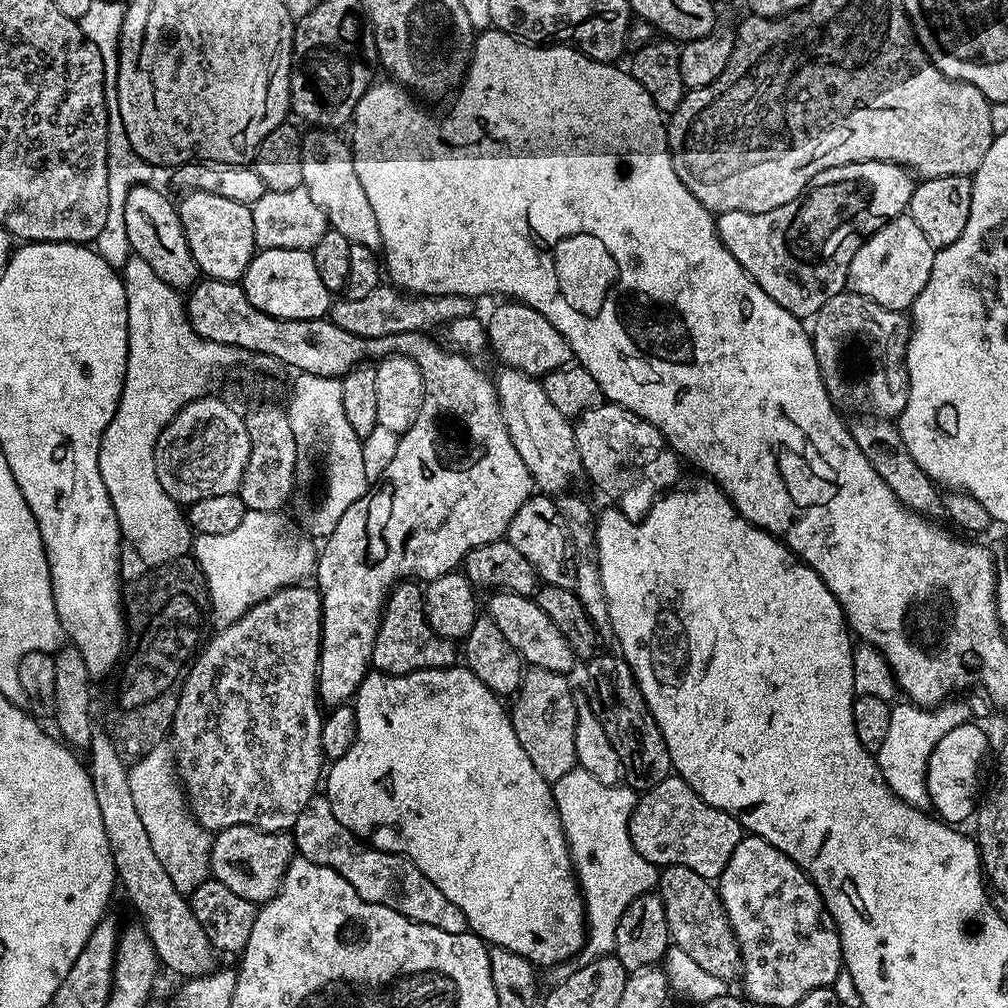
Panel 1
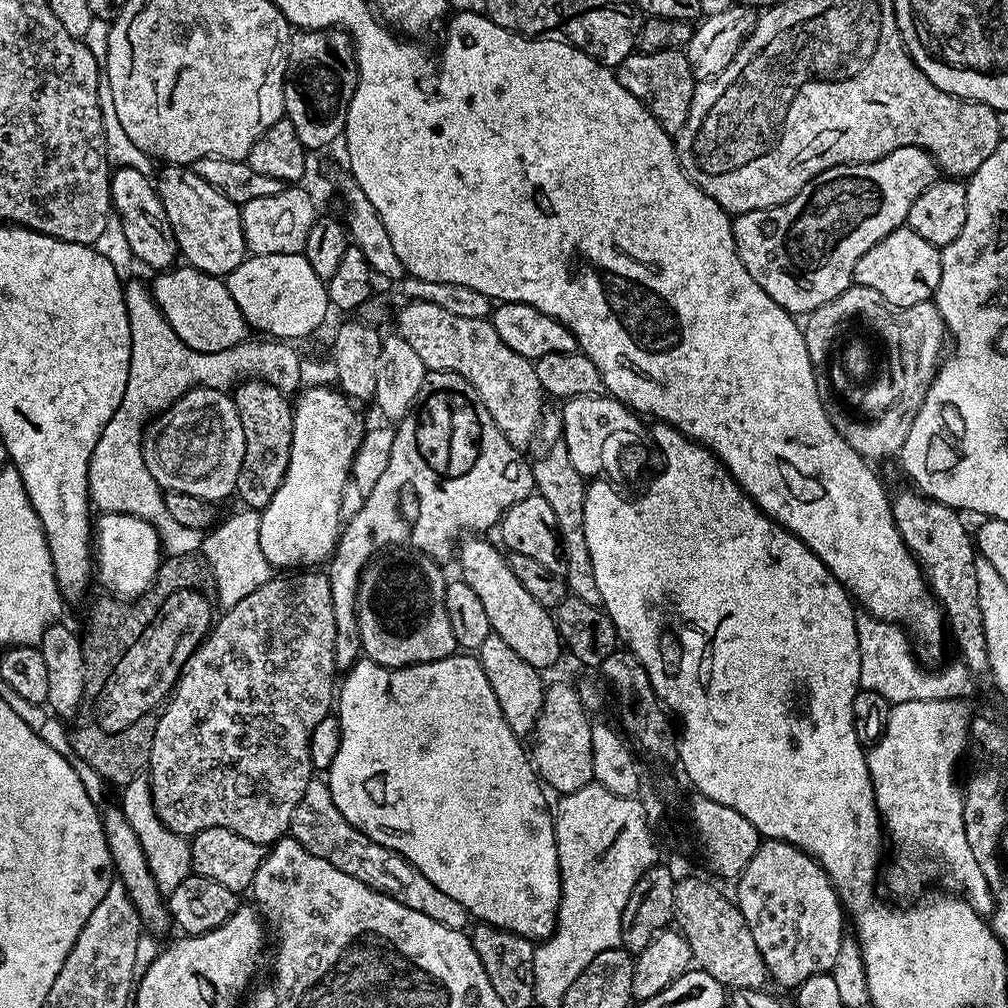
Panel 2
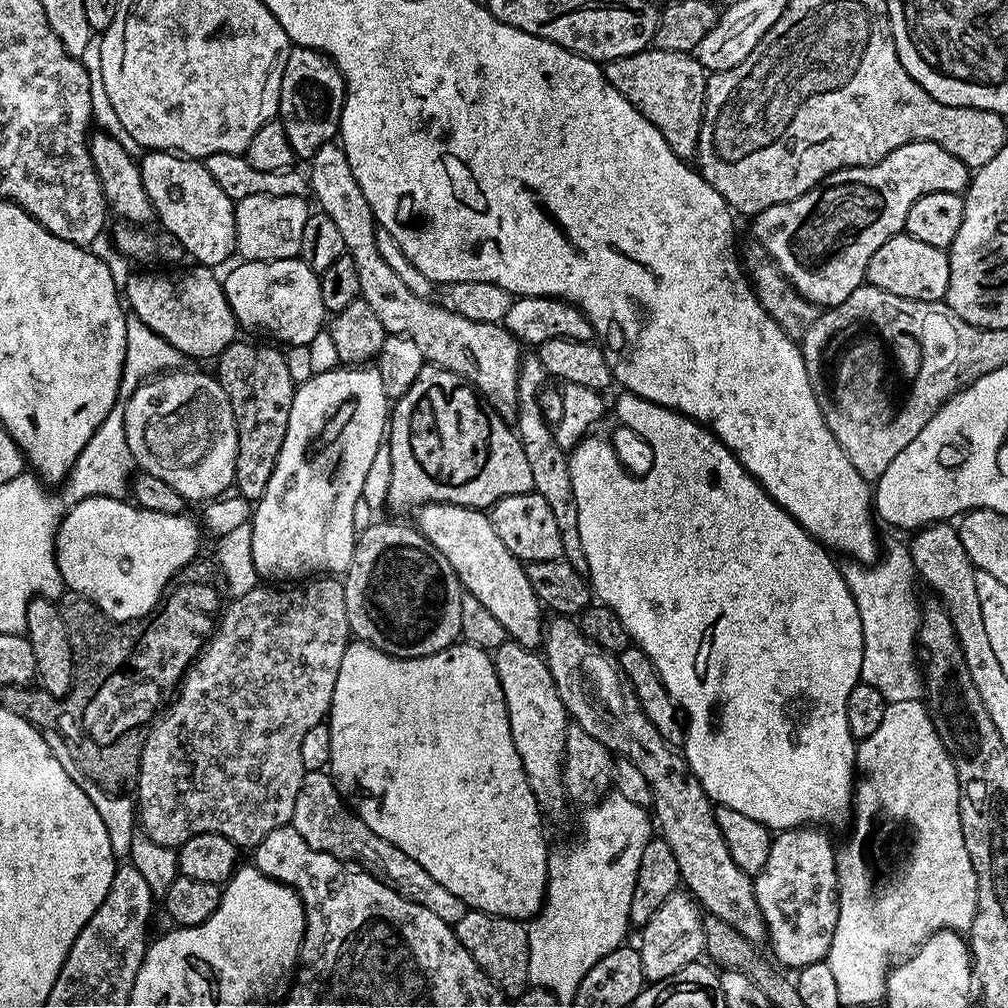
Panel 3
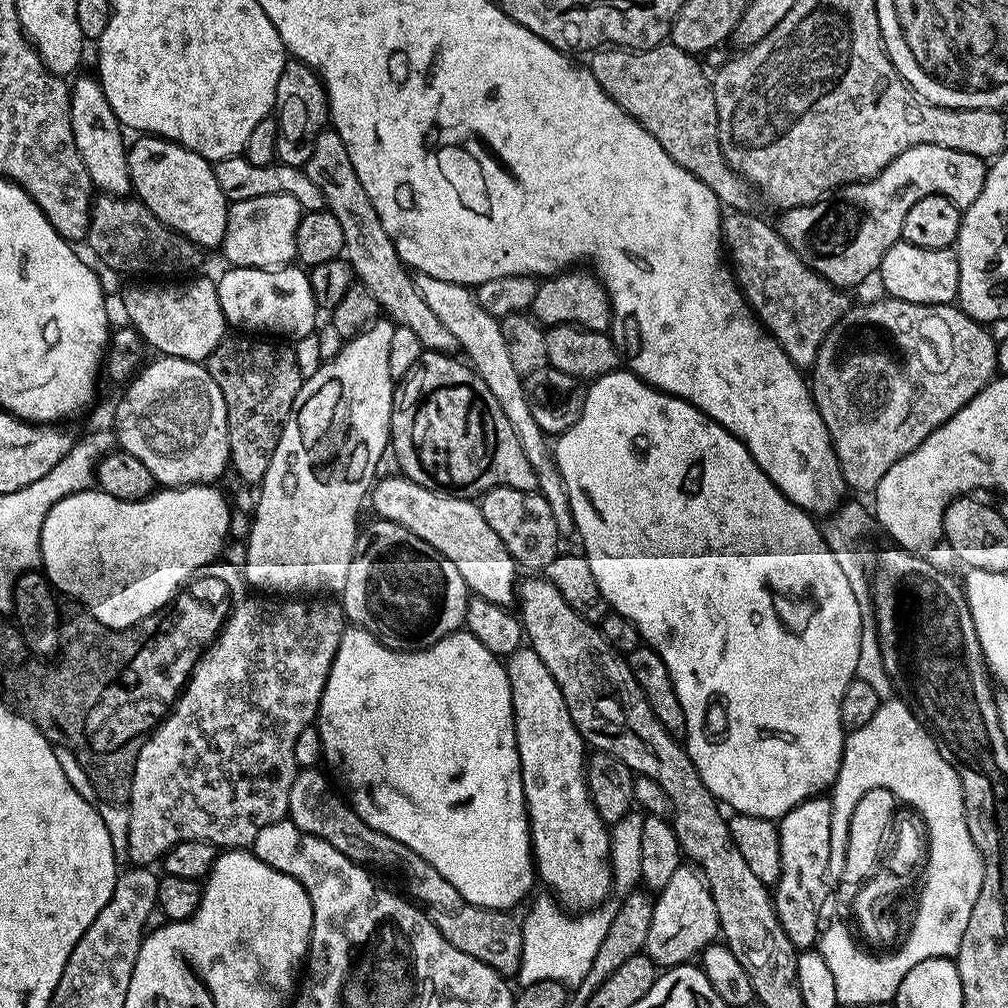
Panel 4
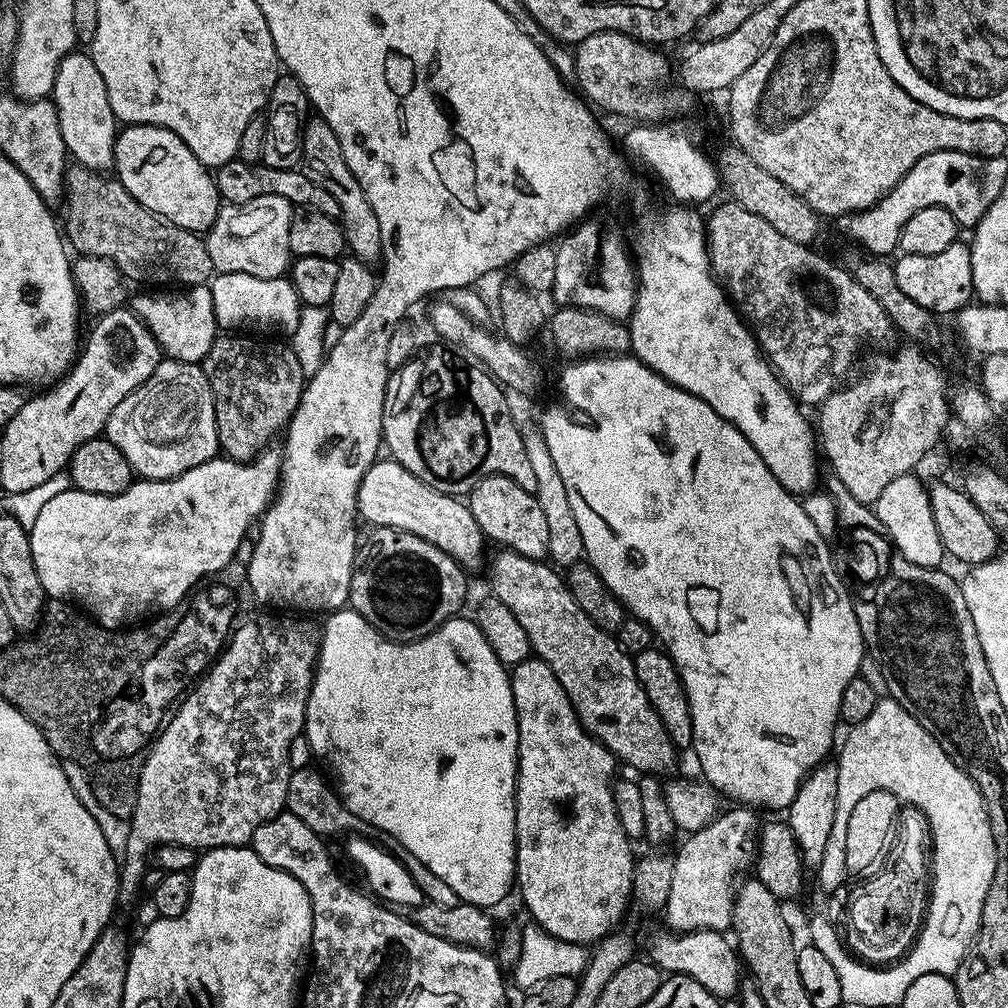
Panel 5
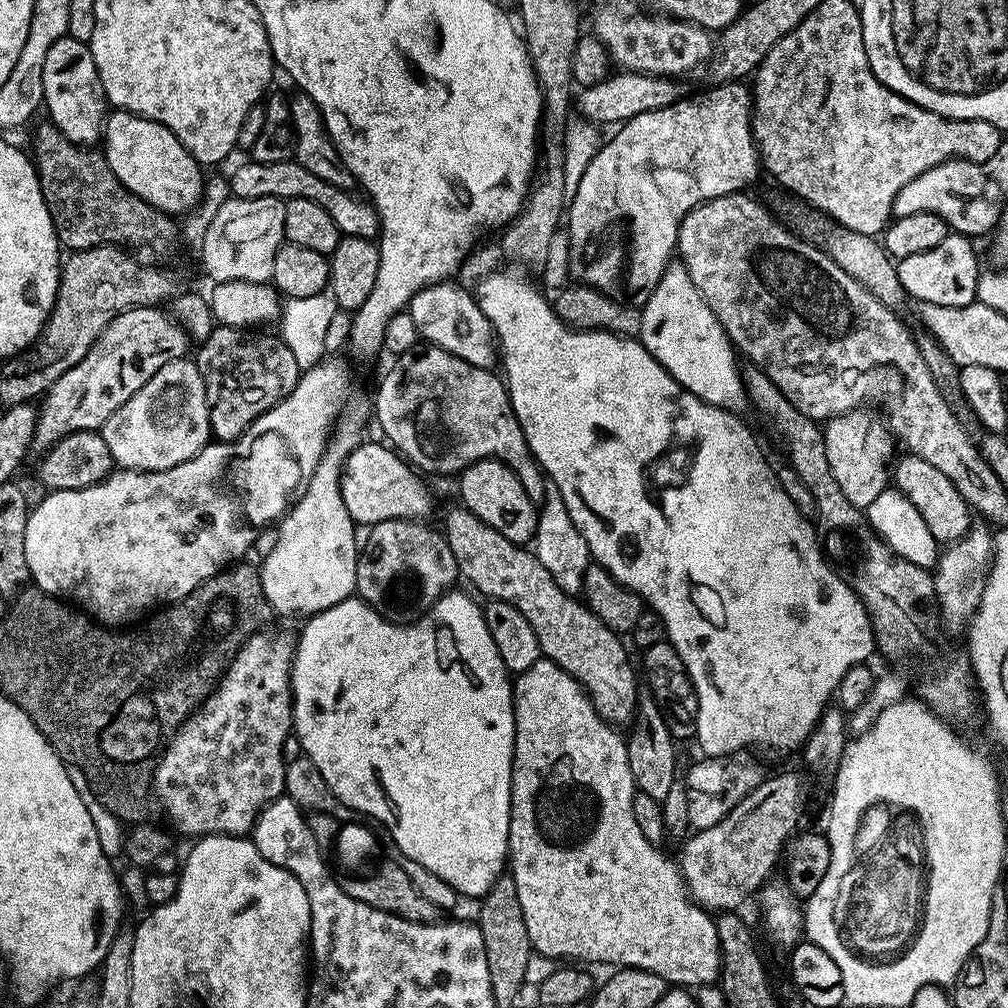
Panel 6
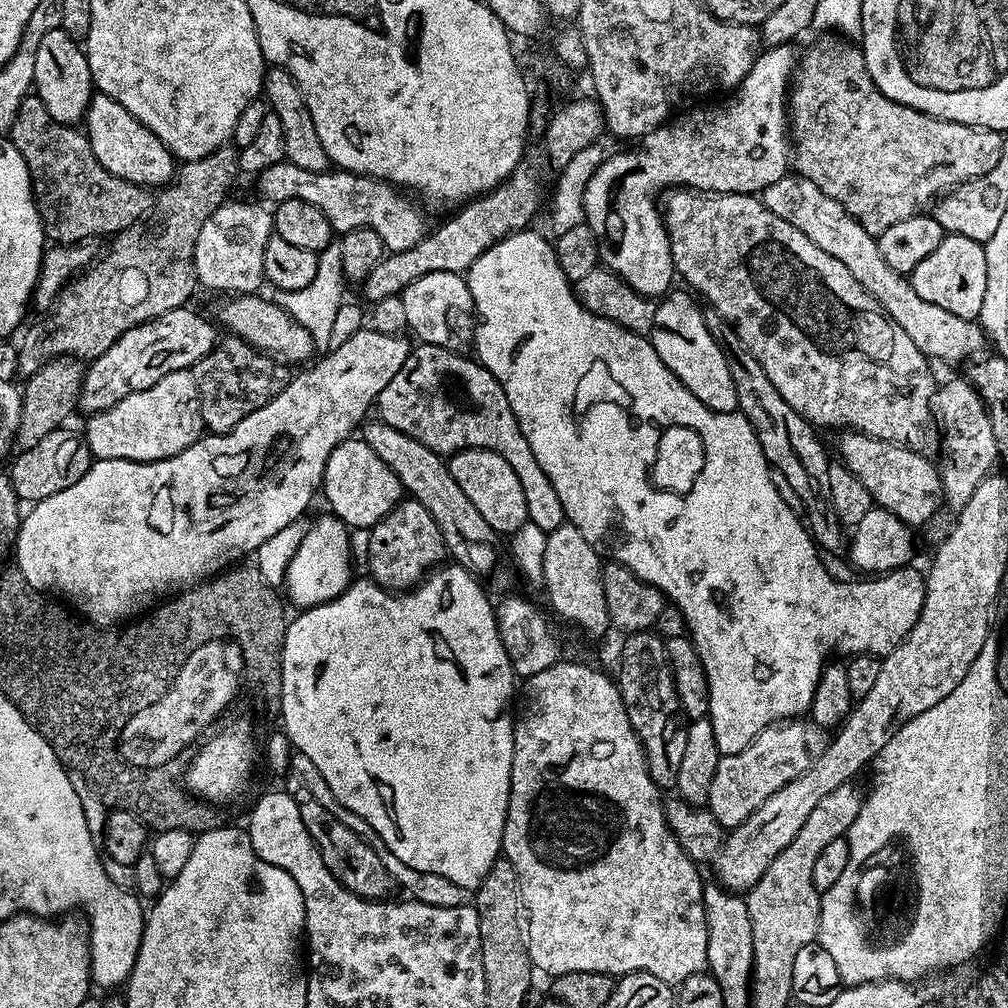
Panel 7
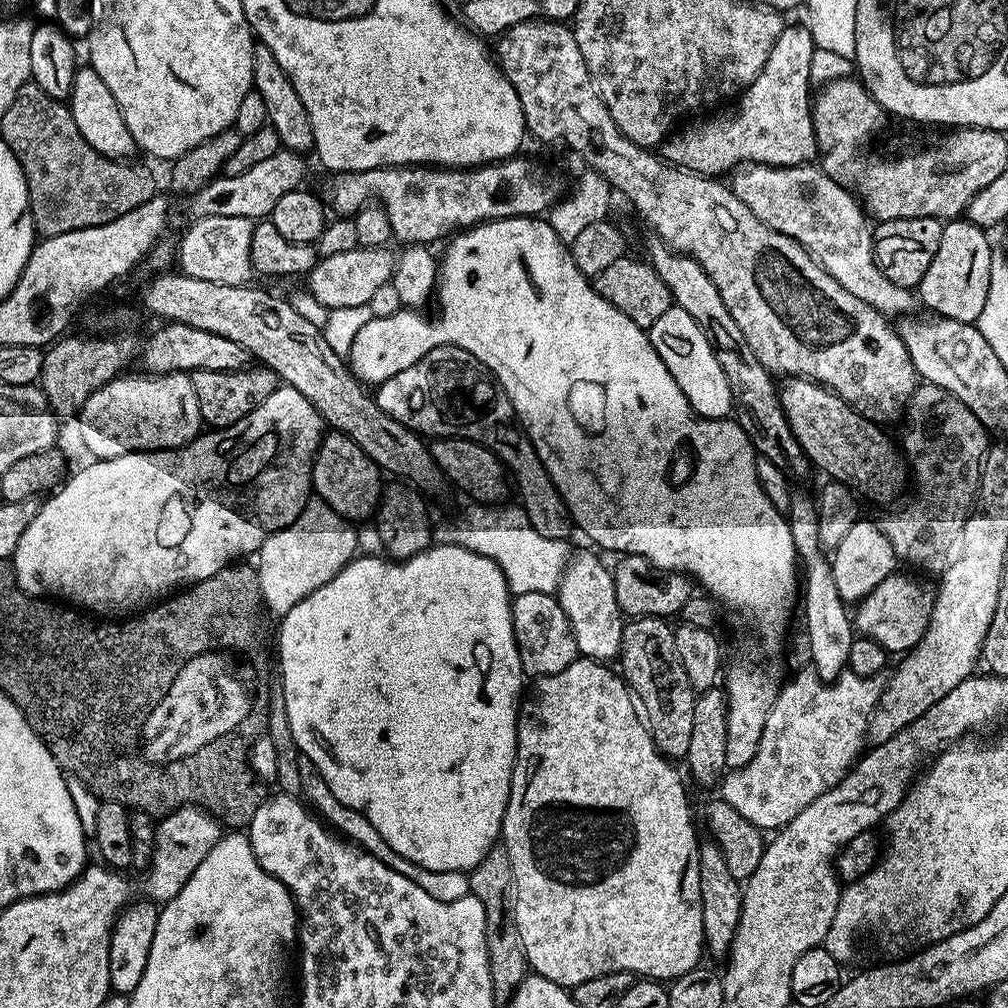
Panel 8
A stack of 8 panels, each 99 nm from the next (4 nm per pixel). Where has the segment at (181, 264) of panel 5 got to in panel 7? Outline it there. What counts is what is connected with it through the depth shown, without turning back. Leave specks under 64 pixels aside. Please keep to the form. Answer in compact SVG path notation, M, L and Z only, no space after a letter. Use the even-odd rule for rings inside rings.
M30 94L24 99L12 123L10 139L28 167L32 196L49 241L66 245L92 242L95 236L112 238L151 213L153 193L140 184L118 178L118 174L110 174L94 158L87 135L79 127L54 122L39 96Z

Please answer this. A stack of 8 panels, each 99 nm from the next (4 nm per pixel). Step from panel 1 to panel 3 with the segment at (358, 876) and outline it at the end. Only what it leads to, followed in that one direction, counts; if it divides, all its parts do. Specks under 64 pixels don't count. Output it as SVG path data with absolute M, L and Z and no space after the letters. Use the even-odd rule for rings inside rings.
M327 771L305 772L302 790L298 790L298 798L294 801L290 827L298 830L302 838L306 838L306 846L368 869L391 884L410 902L426 906L430 914L438 914L442 922L455 926L462 914L470 911L462 898L450 894L450 890L446 890L442 882L434 882L434 878L430 878L430 874L426 874L426 870L422 870L422 866L418 866L418 862L410 858L410 854L402 854L398 846L386 842L386 838L378 838L378 834L374 834L374 830L370 830L370 826L366 826L366 822L362 822L362 818L348 807L336 788L336 781Z

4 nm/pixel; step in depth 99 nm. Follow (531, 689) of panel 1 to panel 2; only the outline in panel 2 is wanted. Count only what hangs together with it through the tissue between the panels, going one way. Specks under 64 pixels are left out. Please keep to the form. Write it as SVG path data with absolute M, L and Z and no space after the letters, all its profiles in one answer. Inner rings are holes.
M549 683L544 689L542 710L538 714L534 739L530 744L530 759L536 775L556 794L582 790L593 783L594 754L592 753L592 725L589 709L580 700L580 693L568 684Z

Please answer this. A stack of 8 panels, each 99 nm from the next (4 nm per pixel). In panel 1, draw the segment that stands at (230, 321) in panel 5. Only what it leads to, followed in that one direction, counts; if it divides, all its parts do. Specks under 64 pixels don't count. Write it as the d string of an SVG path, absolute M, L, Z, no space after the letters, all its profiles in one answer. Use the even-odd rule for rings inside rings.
M261 248L252 257L250 266L244 271L242 287L246 298L258 310L270 314L274 318L294 318L295 320L322 320L327 317L334 299L333 293L326 290L318 269L314 266L314 258L309 249L282 250L281 248Z

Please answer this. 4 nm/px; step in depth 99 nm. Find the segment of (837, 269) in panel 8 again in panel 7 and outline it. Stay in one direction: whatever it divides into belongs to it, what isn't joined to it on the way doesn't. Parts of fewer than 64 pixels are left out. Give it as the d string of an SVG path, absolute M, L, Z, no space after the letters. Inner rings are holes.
M789 174L767 188L762 199L770 211L778 214L778 218L786 218L786 222L798 226L798 230L802 230L810 242L822 246L826 254L838 258L838 262L842 262L842 266L846 266L856 281L879 302L881 310L898 322L898 326L902 326L910 338L914 338L914 346L918 346L929 361L945 360L948 364L956 364L959 360L967 361L985 351L984 330L976 320L958 318L958 314L950 314L950 310L942 310L942 306L934 306L934 302L922 302L922 298L914 294L911 279L905 273L886 266L876 245L876 237L862 230L860 223L842 206L838 206L830 194L822 194L814 182Z

